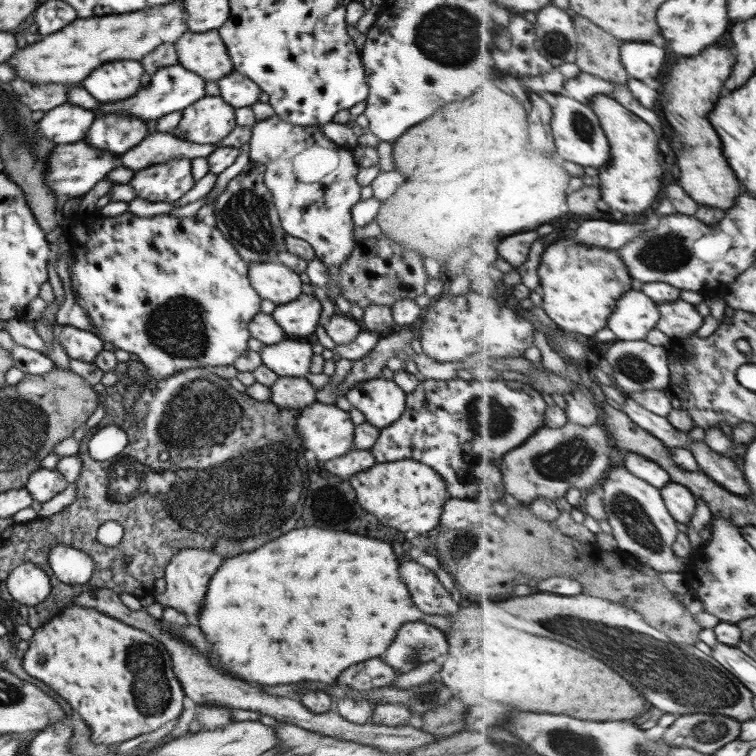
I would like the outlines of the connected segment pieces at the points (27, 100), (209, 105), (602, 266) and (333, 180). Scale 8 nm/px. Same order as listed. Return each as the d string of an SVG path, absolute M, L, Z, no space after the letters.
M15 78L10 82L13 88L14 96L21 104L27 106L27 110L48 111L63 102L67 102L67 86L59 86L59 84L34 84L25 82L21 78Z
M203 95L199 100L180 111L181 119L178 122L178 127L185 133L185 140L194 144L217 145L236 126L234 108L223 102L219 95Z
M569 239L547 248L539 268L541 286L545 290L545 312L568 334L593 336L607 326L609 314L617 308L617 300L631 290L633 277L619 252L577 244Z
M272 115L266 120L256 122L249 136L249 161L263 163L263 183L270 193L271 202L278 214L282 229L289 235L311 245L314 258L323 265L335 265L339 268L357 244L353 230L355 226L351 220L351 209L359 202L360 187L356 182L359 170L357 159L345 147L330 142L318 127L291 125Z

